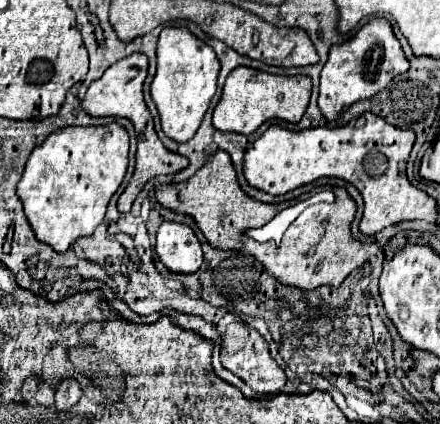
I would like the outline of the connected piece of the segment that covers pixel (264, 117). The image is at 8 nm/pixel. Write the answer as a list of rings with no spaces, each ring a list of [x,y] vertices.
[[[237,67],[229,73],[221,101],[213,111],[213,127],[223,133],[253,133],[269,119],[297,123],[311,97],[311,79],[307,75],[271,75],[251,67]]]

